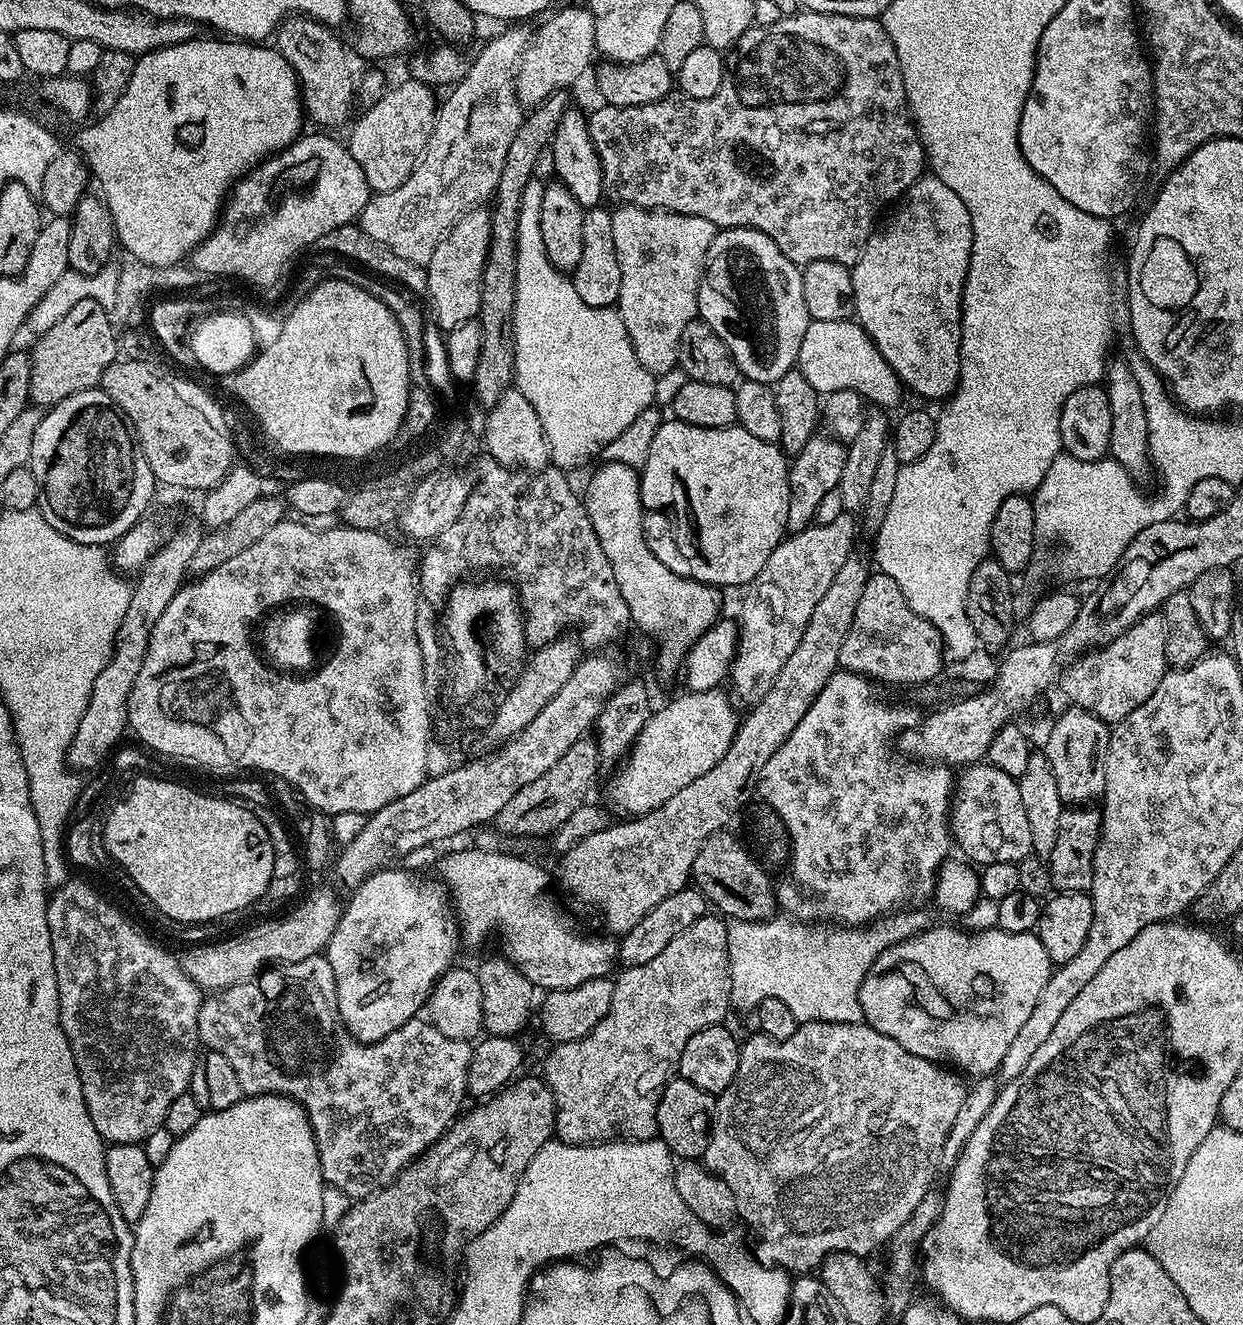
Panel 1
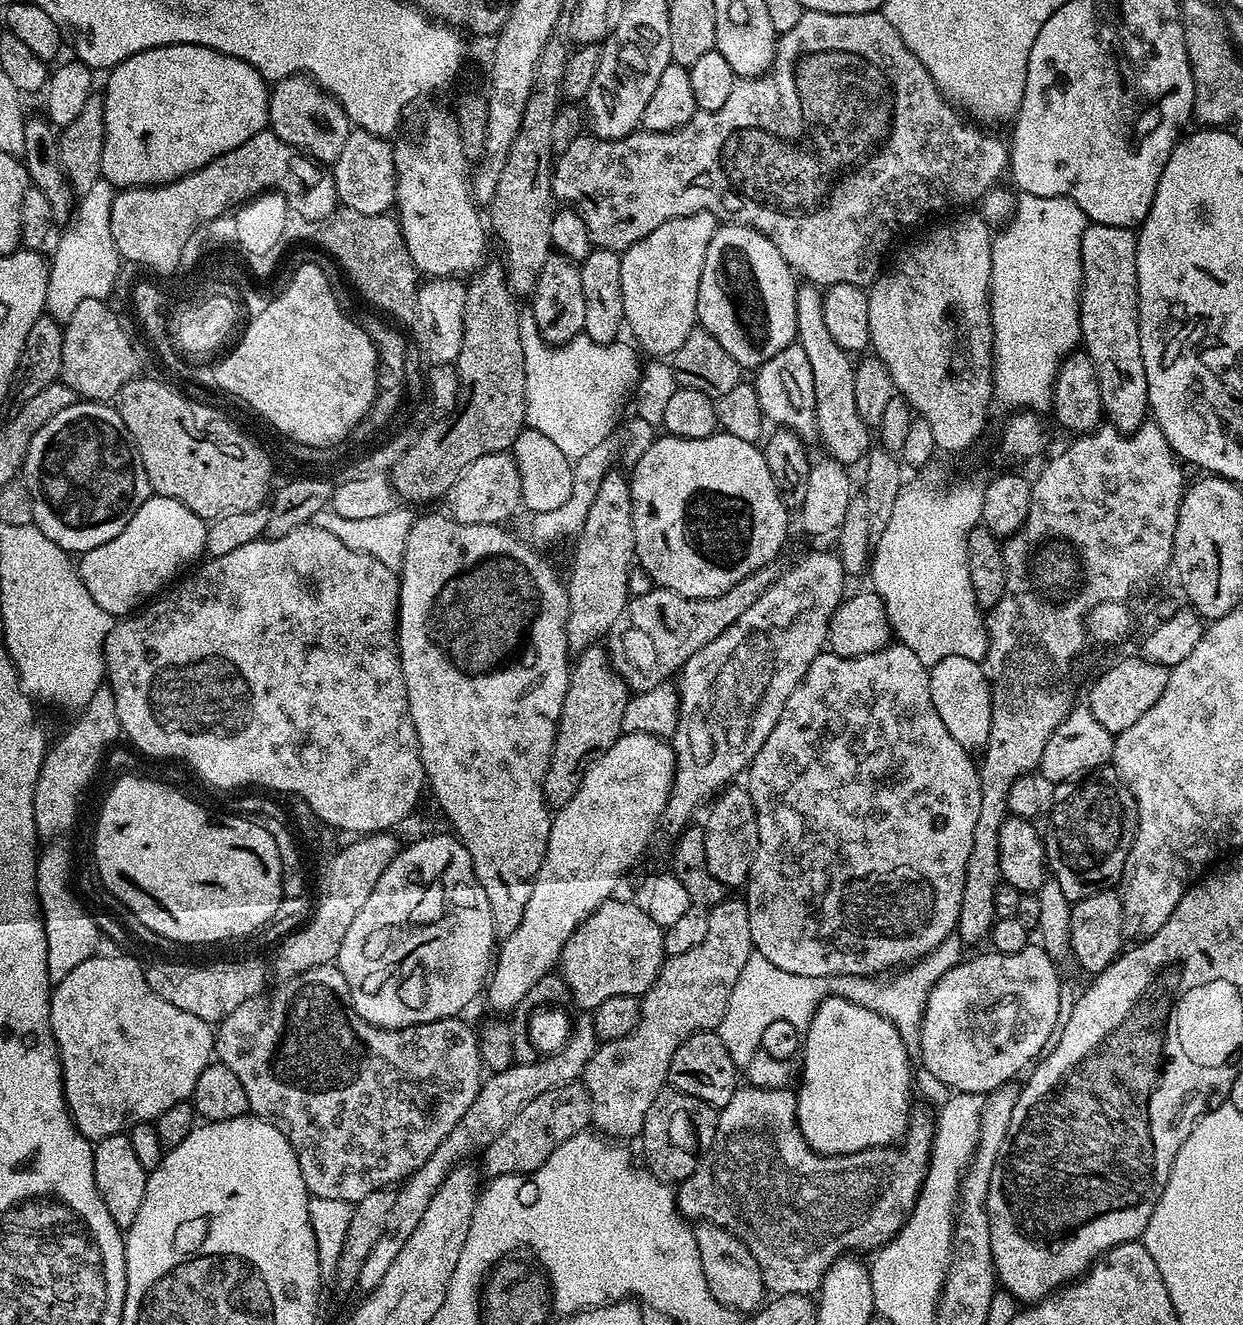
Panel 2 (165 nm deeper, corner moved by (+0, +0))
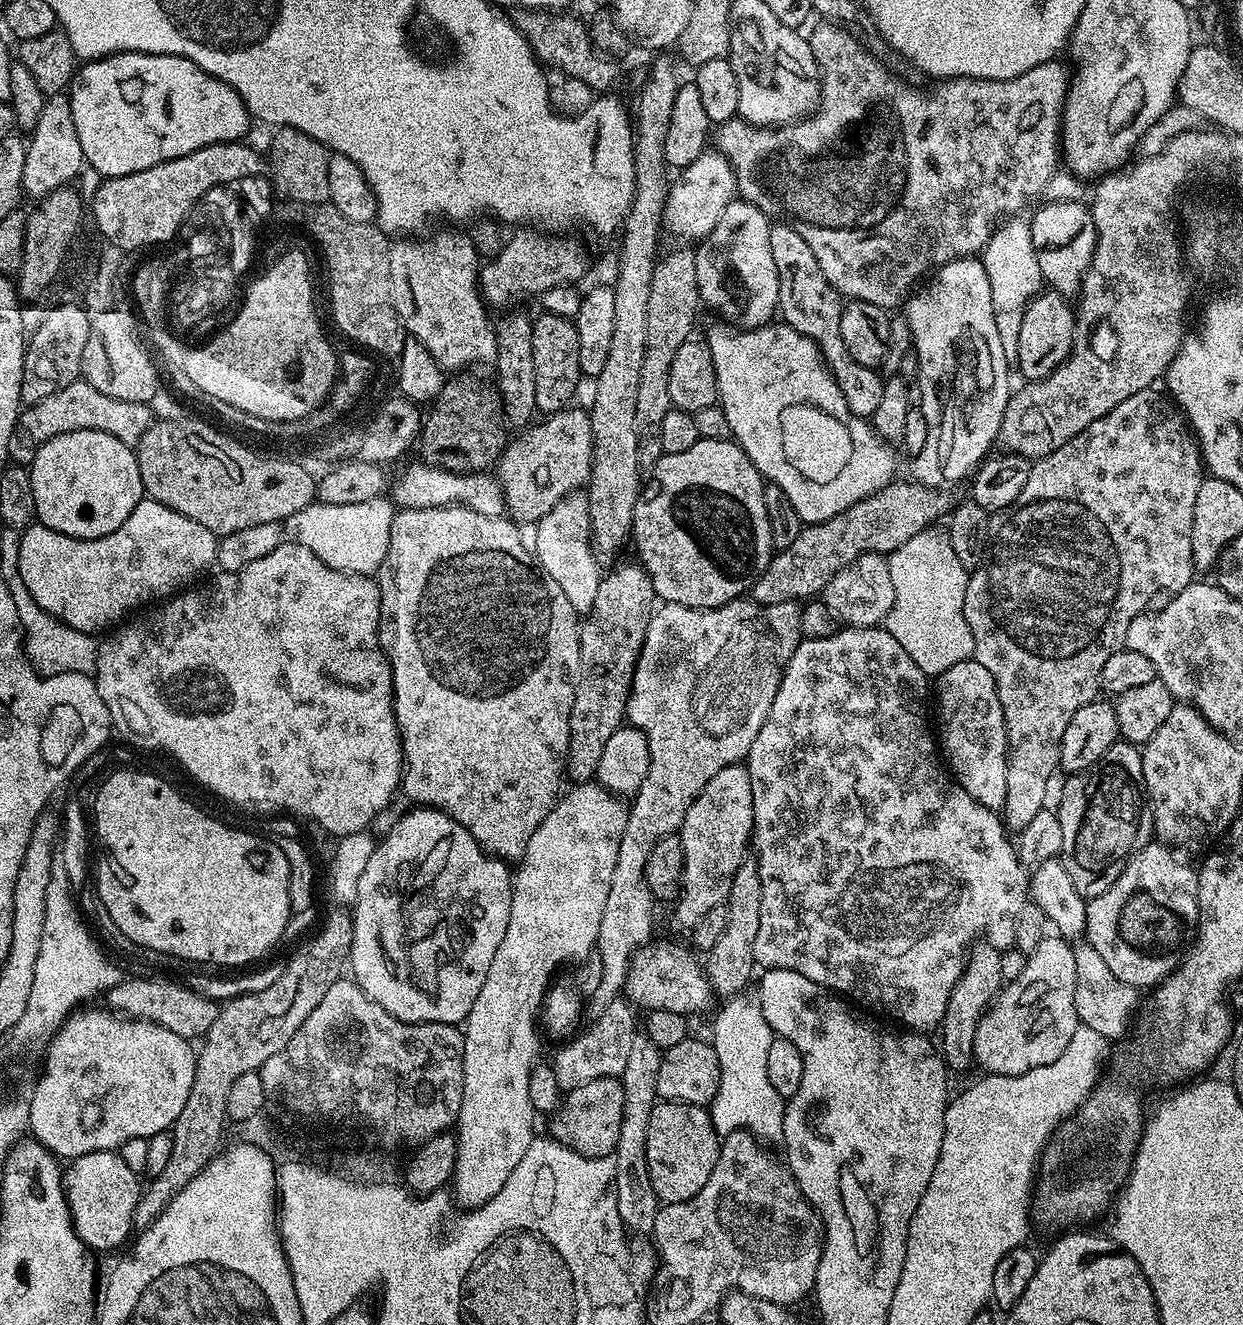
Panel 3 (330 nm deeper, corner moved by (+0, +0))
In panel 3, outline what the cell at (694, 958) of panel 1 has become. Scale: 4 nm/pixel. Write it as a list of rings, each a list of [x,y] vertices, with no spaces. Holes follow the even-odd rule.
[[[745,858],[742,866],[738,866],[738,874],[734,874],[734,882],[730,882],[730,894],[726,903],[726,930],[722,938],[718,938],[718,946],[714,946],[706,956],[708,980],[712,983],[713,993],[720,998],[741,995],[747,989],[744,987],[752,980],[752,968],[757,967],[754,938],[758,934],[758,914],[762,910],[762,878],[758,874],[755,859]]]

